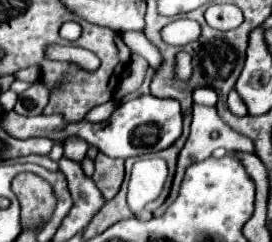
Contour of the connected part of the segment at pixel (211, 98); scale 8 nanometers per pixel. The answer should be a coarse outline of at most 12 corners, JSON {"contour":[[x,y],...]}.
{"contour":[[213,88],[193,90],[193,102],[215,106],[217,93]]}

